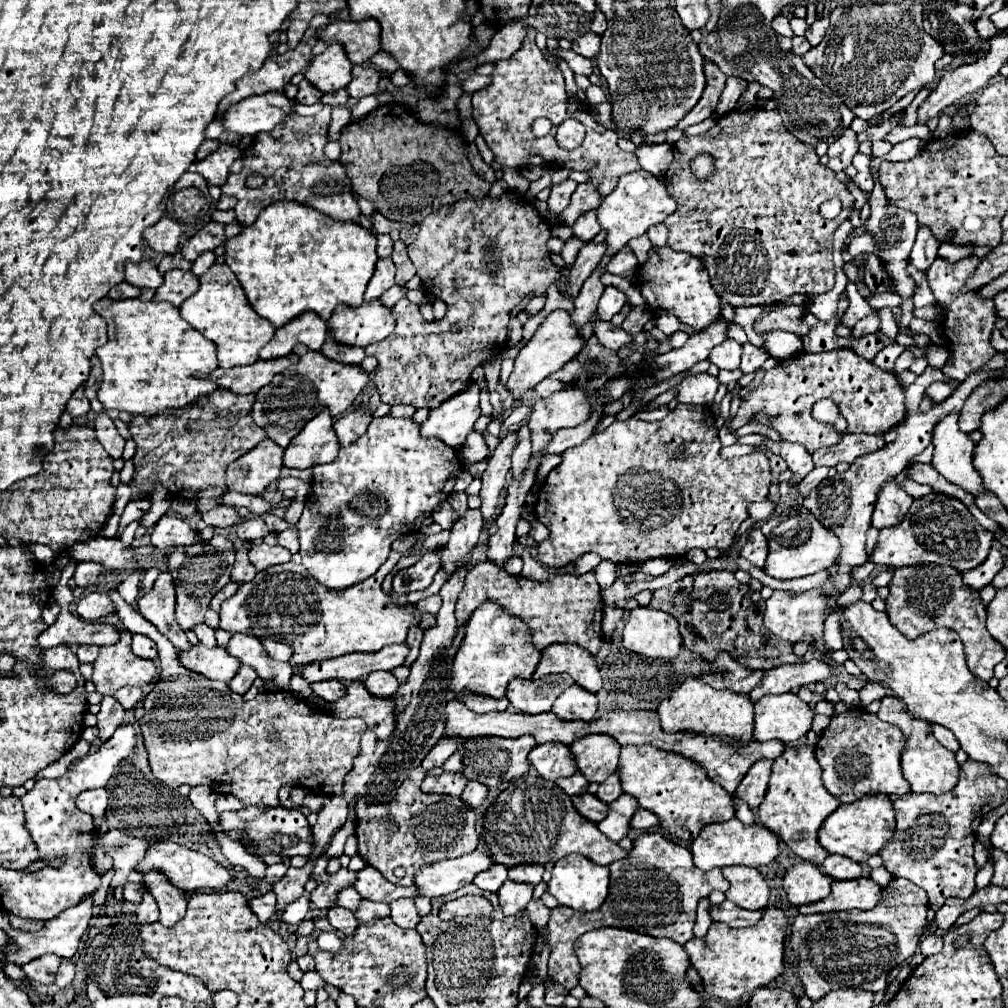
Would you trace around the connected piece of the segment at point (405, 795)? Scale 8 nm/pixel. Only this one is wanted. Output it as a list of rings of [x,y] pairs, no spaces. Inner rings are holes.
[[[422,766],[414,768],[414,772],[408,776],[408,780],[400,786],[396,796],[384,804],[368,804],[364,798],[356,800],[356,816],[358,816],[358,826],[356,826],[356,838],[358,838],[358,856],[366,860],[366,864],[374,866],[388,882],[396,886],[412,886],[414,882],[414,872],[422,864],[432,864],[432,860],[446,860],[446,858],[458,858],[468,852],[474,852],[480,834],[476,832],[476,814],[470,810],[458,796],[424,796],[420,792],[420,784],[424,780],[426,772]],[[396,822],[398,830],[394,834],[388,832],[386,824]]]

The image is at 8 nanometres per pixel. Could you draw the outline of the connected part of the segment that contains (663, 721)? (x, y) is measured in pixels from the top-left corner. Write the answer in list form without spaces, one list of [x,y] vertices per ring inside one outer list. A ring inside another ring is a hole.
[[[686,678],[668,700],[658,706],[660,726],[664,732],[694,732],[694,734],[724,734],[742,744],[752,740],[754,712],[748,696],[734,692],[714,692],[708,684],[698,678]]]

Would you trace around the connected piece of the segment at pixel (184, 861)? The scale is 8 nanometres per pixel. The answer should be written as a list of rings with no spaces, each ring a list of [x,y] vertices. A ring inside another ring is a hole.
[[[152,840],[146,848],[146,854],[144,858],[136,864],[136,870],[140,874],[148,874],[148,872],[160,872],[166,876],[166,880],[184,890],[184,892],[198,892],[198,890],[204,890],[204,888],[212,888],[212,890],[224,890],[228,886],[228,882],[232,880],[230,872],[214,862],[212,858],[200,854],[200,852],[194,852],[194,850],[188,850],[186,846],[180,846],[176,842],[170,842],[170,840]]]

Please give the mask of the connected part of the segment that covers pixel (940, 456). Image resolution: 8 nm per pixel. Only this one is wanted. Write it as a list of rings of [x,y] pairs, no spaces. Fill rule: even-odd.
[[[958,412],[944,416],[932,432],[932,466],[950,482],[964,488],[970,494],[980,494],[984,484],[972,466],[974,442],[958,428]]]

